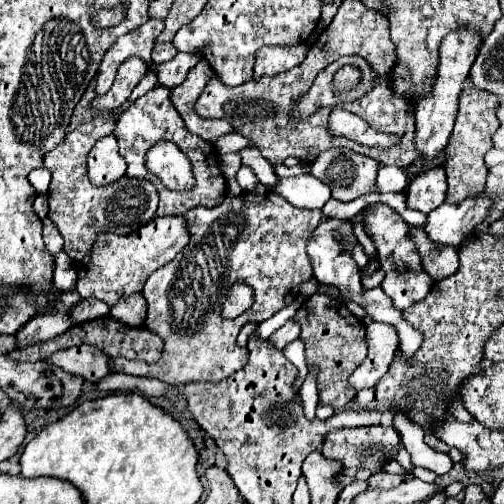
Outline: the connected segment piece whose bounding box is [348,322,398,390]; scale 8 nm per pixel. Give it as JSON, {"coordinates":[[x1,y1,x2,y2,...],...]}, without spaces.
{"coordinates":[[372,322,370,326,366,326,366,338,368,338,368,356,352,372,348,380,354,390,374,388,376,382,386,374,398,350,398,334,396,328,390,324]]}

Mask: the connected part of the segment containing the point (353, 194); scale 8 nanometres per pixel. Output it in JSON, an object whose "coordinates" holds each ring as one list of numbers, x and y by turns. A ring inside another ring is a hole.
{"coordinates":[[330,148,310,164,310,174,330,186,332,198,340,202,376,192,376,172,376,160,348,148]]}

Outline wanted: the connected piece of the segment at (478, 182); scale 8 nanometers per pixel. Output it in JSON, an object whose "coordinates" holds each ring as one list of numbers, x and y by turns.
{"coordinates":[[470,84,464,86,460,94,460,110,458,118,450,136,450,142,446,146,448,160,446,160,446,178,448,178,448,196,446,202,460,202,476,192,484,190,488,168,484,166,484,154,492,148,492,134,500,126,496,118,496,108,498,108,498,98,472,88]]}

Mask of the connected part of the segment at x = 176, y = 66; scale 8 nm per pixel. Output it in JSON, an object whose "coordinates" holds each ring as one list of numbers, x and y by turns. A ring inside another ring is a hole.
{"coordinates":[[178,52,170,62,164,62,160,66,156,66,158,84,162,84,166,88,182,84,186,80,188,70,194,68,200,60,202,60,202,56,198,52,194,52,194,54,182,54,182,52]]}

